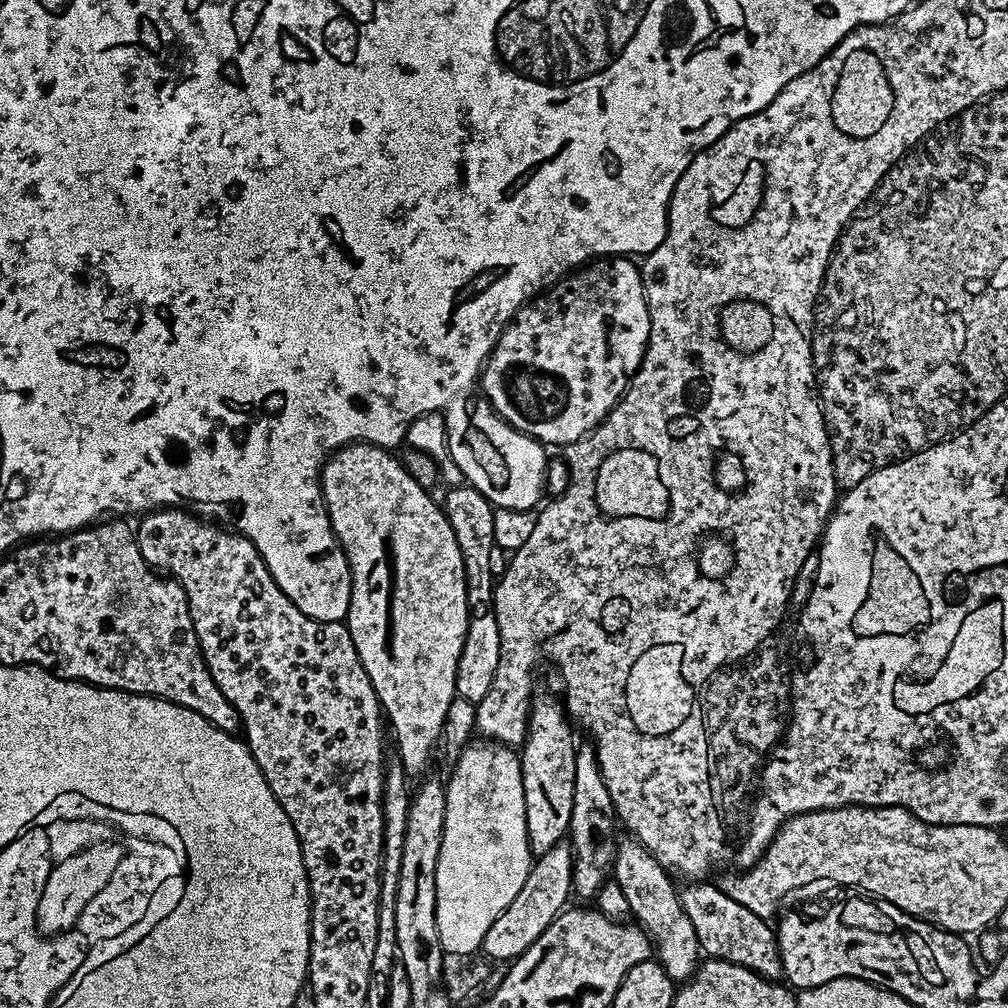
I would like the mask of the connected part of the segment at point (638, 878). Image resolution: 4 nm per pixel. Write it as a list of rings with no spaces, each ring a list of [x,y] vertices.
[[[635,838],[627,839],[621,839],[616,845],[616,859],[612,862],[611,875],[622,888],[631,915],[638,921],[639,927],[655,937],[655,959],[674,982],[687,981],[696,971],[702,953],[694,934],[694,926],[690,926],[690,918],[680,905],[677,885],[672,885],[672,880],[668,877],[671,876],[669,869],[658,863],[654,854],[646,850],[646,846],[642,846]]]

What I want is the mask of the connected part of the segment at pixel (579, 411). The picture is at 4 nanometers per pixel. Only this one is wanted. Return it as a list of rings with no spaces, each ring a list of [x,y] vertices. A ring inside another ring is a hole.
[[[609,257],[591,261],[587,266],[577,269],[557,281],[543,294],[537,295],[504,325],[504,329],[500,331],[498,342],[492,347],[491,354],[484,361],[478,384],[482,389],[483,399],[489,400],[494,411],[510,426],[514,426],[519,432],[526,433],[527,436],[533,436],[535,440],[540,441],[545,446],[551,446],[551,444],[567,446],[573,444],[575,440],[581,440],[582,437],[587,436],[588,433],[597,428],[606,419],[609,410],[623,396],[630,383],[630,375],[640,368],[649,338],[649,310],[645,300],[644,283],[641,282],[640,269],[637,263],[633,263],[631,260],[633,259],[629,257]]]

